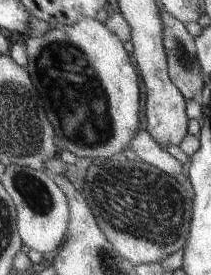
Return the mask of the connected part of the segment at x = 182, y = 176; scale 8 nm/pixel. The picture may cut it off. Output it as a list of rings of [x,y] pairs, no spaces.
[[[146,130],[137,131],[127,149],[134,151],[138,160],[175,177],[177,182],[181,183],[187,191],[193,193],[193,184],[189,179],[189,167],[191,164],[189,162],[181,164],[167,150],[159,146]]]

